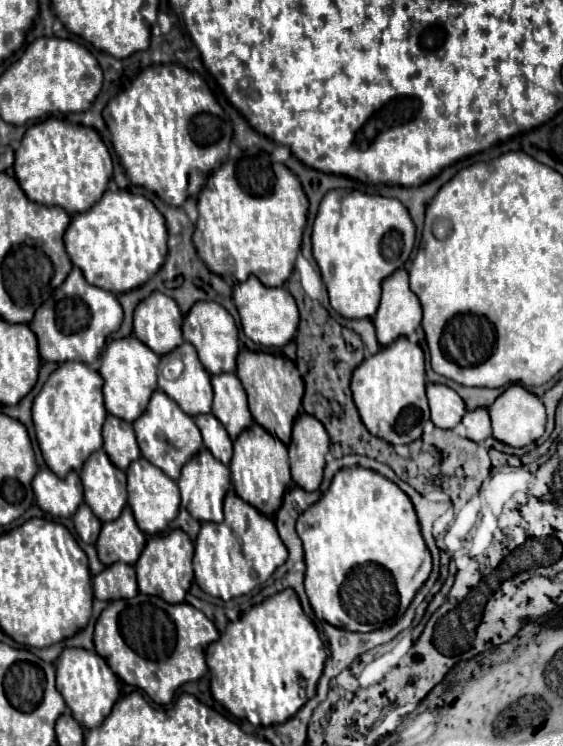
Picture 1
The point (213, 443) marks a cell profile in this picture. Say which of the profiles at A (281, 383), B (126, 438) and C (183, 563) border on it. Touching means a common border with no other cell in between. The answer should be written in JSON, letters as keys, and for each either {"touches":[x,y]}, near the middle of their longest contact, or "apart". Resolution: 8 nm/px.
{"A":"apart","B":"apart","C":"apart"}

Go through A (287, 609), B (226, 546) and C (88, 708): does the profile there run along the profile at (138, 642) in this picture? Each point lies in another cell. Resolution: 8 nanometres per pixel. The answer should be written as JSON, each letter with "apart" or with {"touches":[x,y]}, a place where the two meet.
{"A":{"touches":[204,653]},"B":"apart","C":{"touches":[108,666]}}

